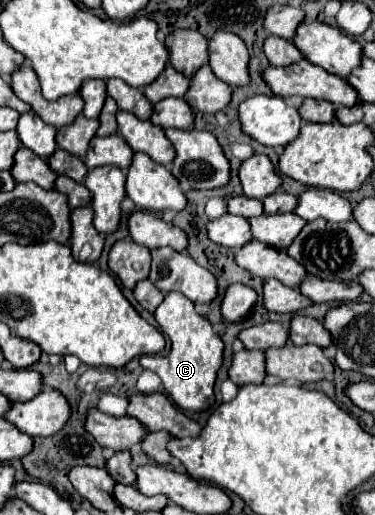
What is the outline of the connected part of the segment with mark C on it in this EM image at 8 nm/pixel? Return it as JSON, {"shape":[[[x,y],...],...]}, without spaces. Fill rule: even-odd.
{"shape":[[[178,291],[164,295],[164,301],[154,311],[160,329],[170,337],[170,351],[166,355],[142,355],[140,365],[158,373],[164,389],[172,401],[184,411],[202,411],[214,403],[214,381],[216,371],[222,365],[224,343],[214,333],[210,321],[194,311],[194,303]]]}

